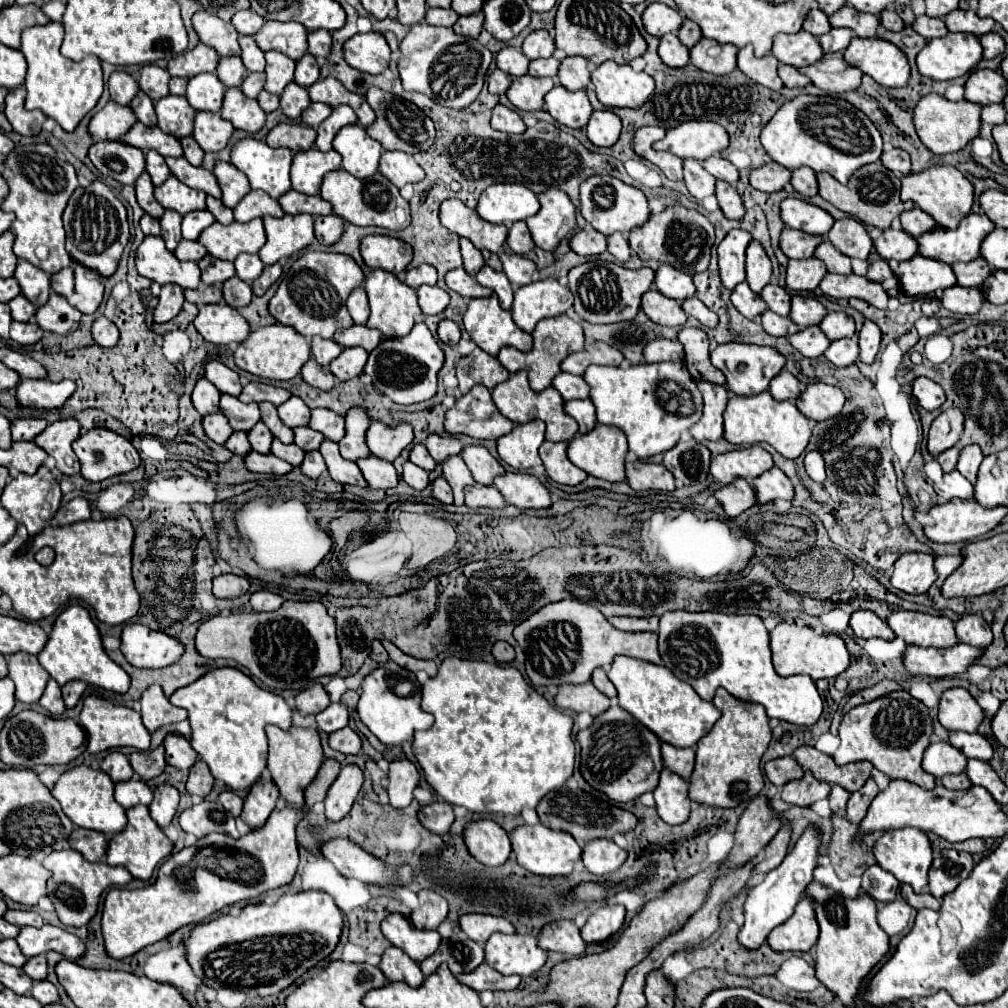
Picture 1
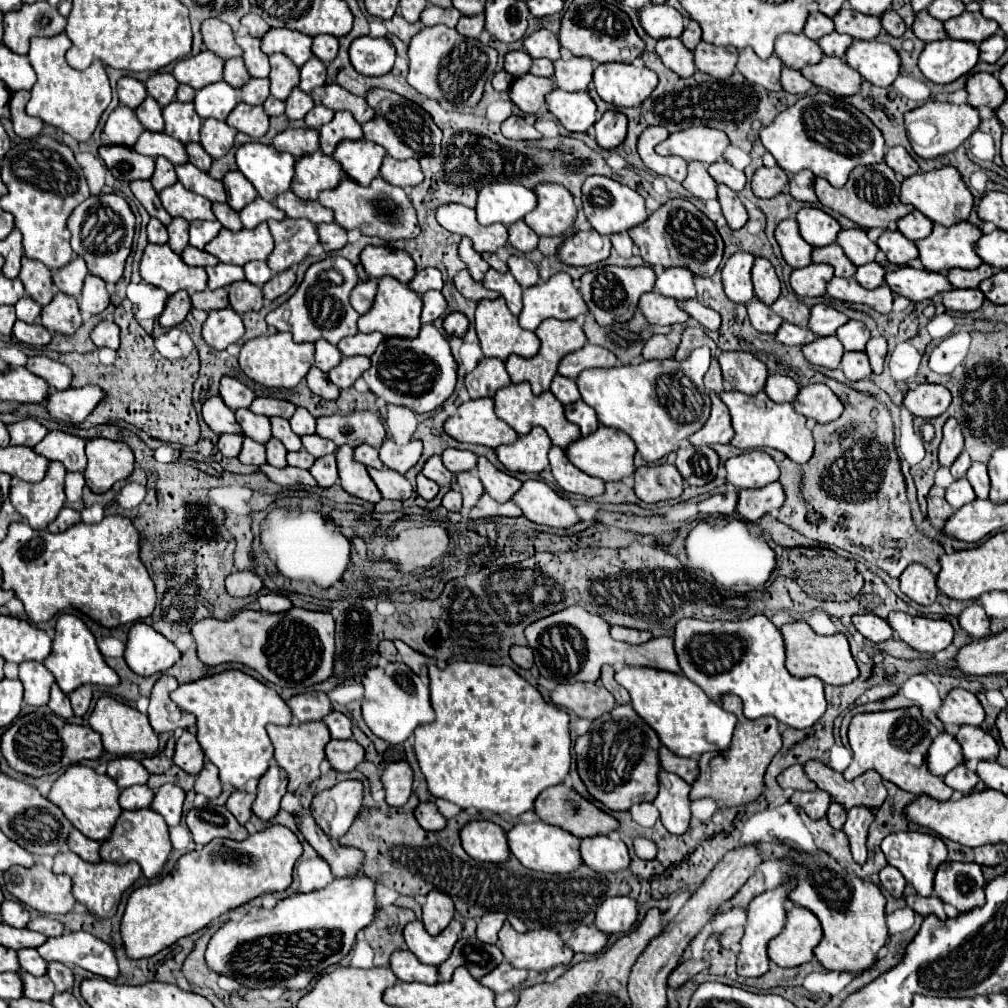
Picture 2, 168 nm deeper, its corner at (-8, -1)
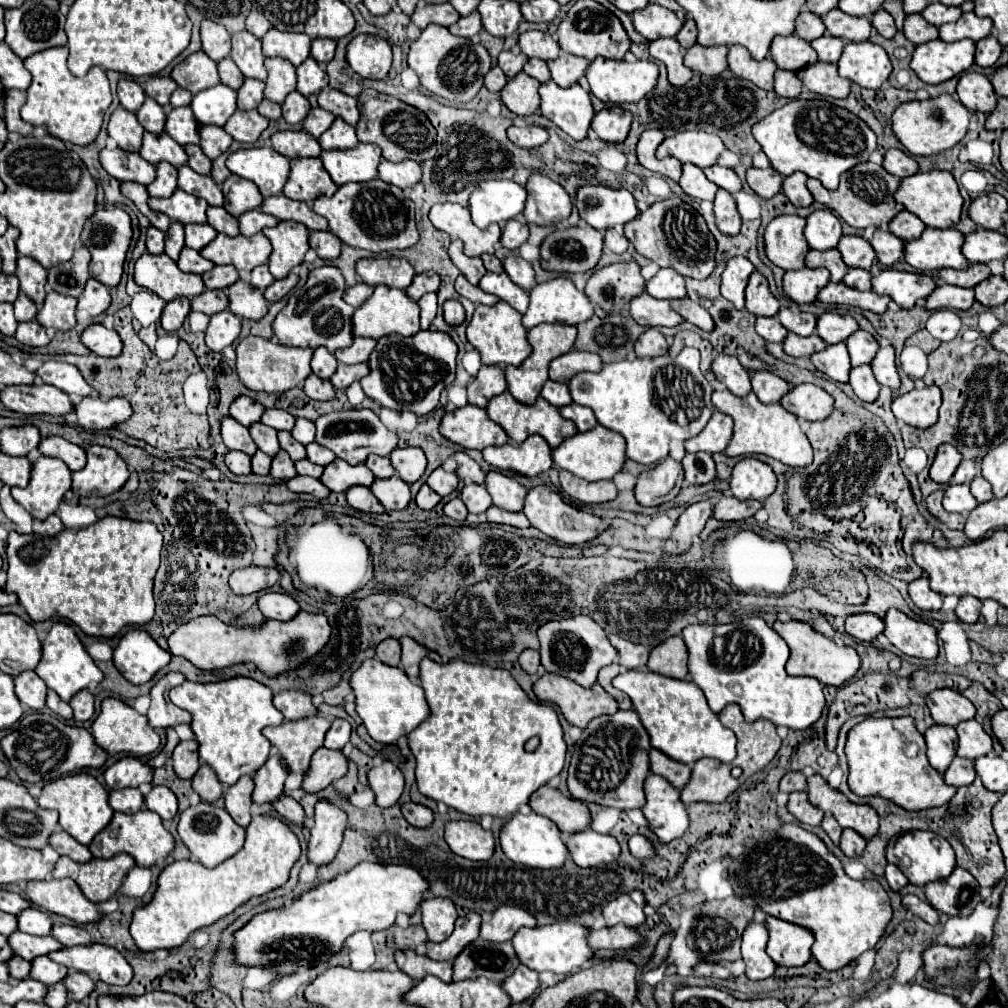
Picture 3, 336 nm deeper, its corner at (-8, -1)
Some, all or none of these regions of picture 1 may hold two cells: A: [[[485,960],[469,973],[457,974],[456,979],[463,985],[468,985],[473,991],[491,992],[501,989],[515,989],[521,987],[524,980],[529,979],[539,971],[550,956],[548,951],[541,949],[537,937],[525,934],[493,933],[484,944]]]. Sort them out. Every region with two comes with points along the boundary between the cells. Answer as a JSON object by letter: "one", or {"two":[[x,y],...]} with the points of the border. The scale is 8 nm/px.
{"A":{"two":[[484,962],[503,974],[517,974],[523,980]]}}

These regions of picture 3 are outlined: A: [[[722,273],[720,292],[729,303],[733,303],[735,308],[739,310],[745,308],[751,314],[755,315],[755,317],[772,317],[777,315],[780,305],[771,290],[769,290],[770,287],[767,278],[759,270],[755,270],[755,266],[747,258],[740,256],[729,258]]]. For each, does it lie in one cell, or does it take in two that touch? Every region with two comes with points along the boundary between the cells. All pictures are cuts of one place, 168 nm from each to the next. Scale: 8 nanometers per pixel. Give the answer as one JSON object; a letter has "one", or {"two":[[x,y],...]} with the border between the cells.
{"A":{"two":[[755,270],[748,277],[745,284],[745,307]]}}

